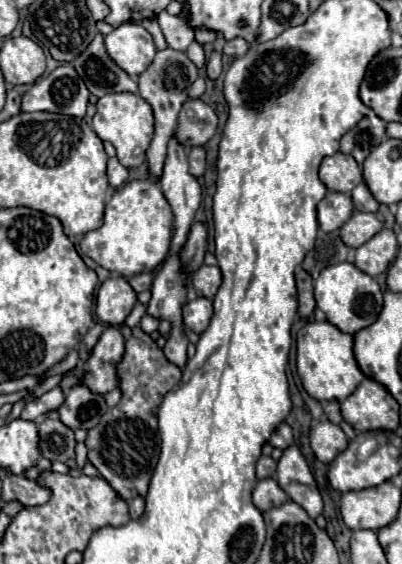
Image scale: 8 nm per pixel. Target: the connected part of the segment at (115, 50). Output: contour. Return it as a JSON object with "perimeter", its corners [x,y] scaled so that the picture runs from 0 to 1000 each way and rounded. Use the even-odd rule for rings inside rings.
{"perimeter":[[[311,41],[261,62],[271,101],[326,137],[351,133],[386,101],[386,80],[371,55],[341,41]]]}

